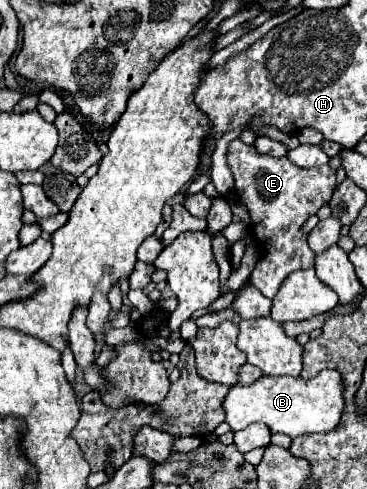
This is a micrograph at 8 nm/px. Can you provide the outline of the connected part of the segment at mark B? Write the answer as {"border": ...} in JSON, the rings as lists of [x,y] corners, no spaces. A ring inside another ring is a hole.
{"border":[[[322,370],[314,378],[302,380],[292,376],[262,376],[252,384],[236,384],[228,390],[222,408],[226,412],[226,422],[230,428],[242,430],[254,422],[266,424],[272,432],[282,432],[292,438],[302,434],[330,432],[338,424],[344,396],[342,396],[342,378],[334,370]]]}

